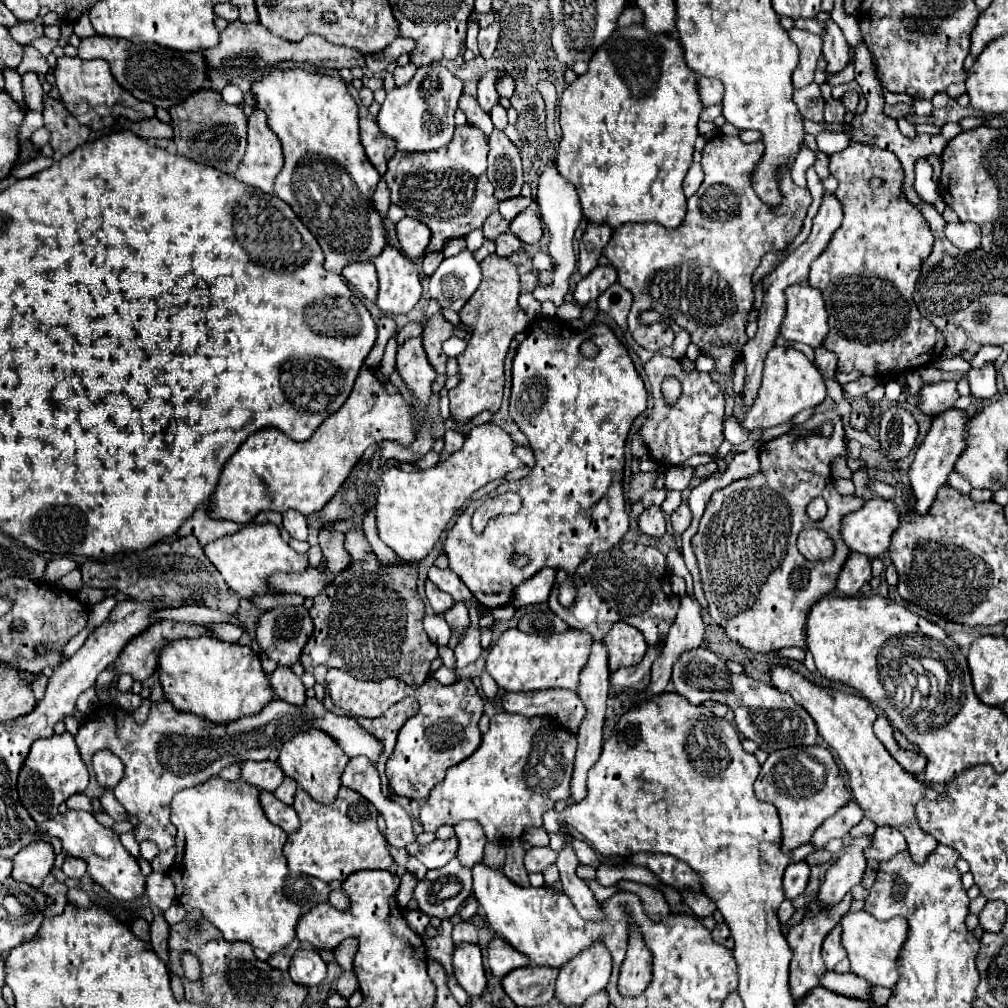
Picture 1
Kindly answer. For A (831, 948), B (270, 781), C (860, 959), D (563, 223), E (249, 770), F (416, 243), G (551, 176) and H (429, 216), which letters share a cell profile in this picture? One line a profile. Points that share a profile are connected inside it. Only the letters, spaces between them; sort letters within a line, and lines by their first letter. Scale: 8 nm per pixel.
A
B E
C
D G
F
H

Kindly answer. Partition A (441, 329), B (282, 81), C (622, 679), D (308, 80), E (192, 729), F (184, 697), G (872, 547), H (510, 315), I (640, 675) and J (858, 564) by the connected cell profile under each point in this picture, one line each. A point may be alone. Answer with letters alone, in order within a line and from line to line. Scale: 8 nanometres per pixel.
A
B D
C I
E
F
G
H
J

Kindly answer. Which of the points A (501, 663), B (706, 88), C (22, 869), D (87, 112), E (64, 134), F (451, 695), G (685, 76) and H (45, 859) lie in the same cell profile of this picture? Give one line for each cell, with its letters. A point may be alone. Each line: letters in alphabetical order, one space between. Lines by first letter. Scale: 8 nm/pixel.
A
B
C H
D
E
F
G

